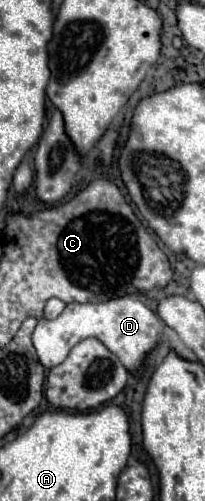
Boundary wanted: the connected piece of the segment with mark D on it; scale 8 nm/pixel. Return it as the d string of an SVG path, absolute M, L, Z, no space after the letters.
M131 296L113 298L99 304L67 304L67 308L55 320L39 318L31 340L33 340L33 348L37 352L39 362L45 368L53 368L67 358L69 350L77 342L91 336L99 338L121 360L127 372L133 374L135 378L143 376L145 372L143 362L149 356L149 352L157 344L167 342L163 322L157 318L157 314L151 312L141 300L135 300Z

